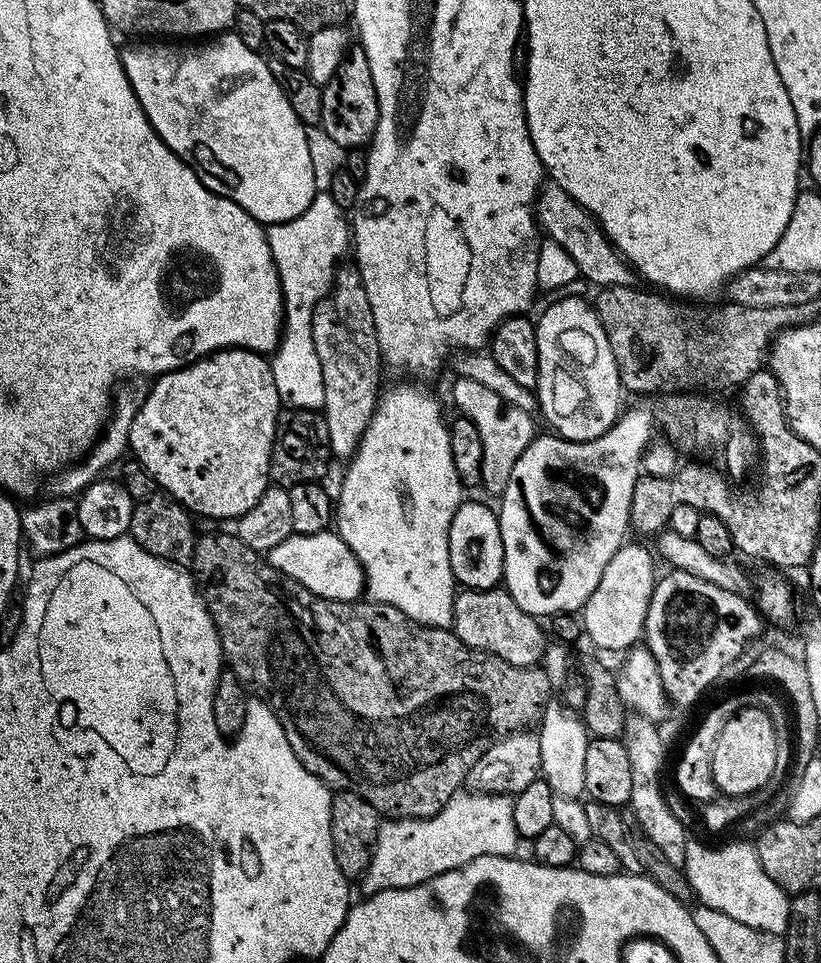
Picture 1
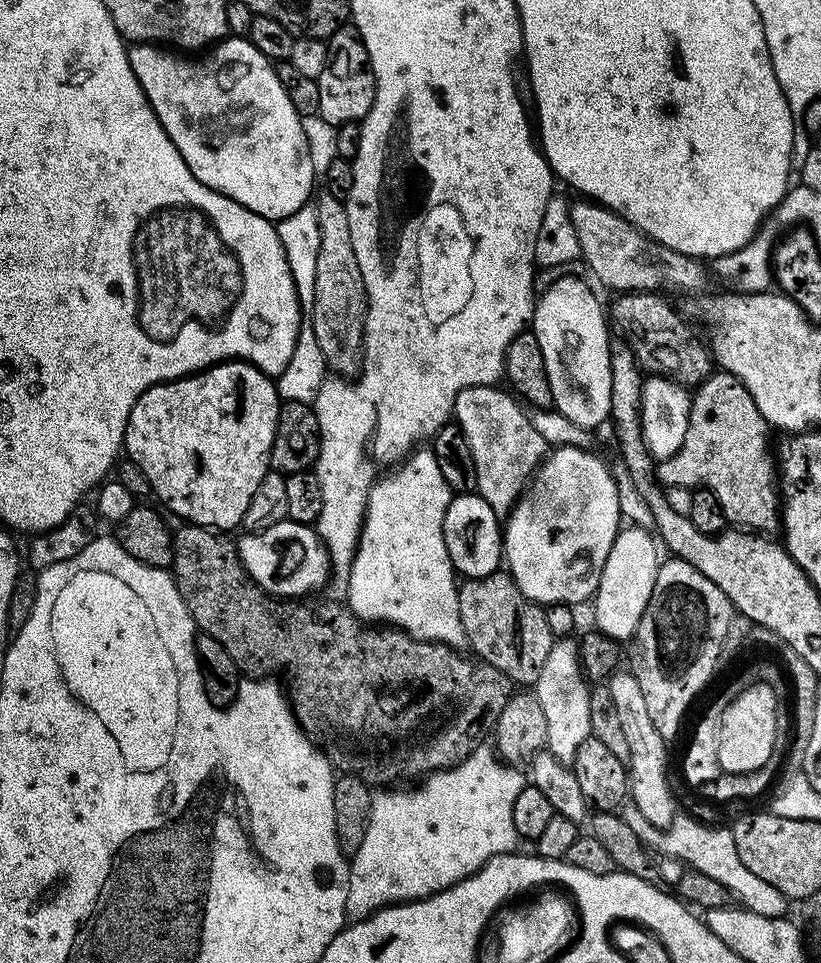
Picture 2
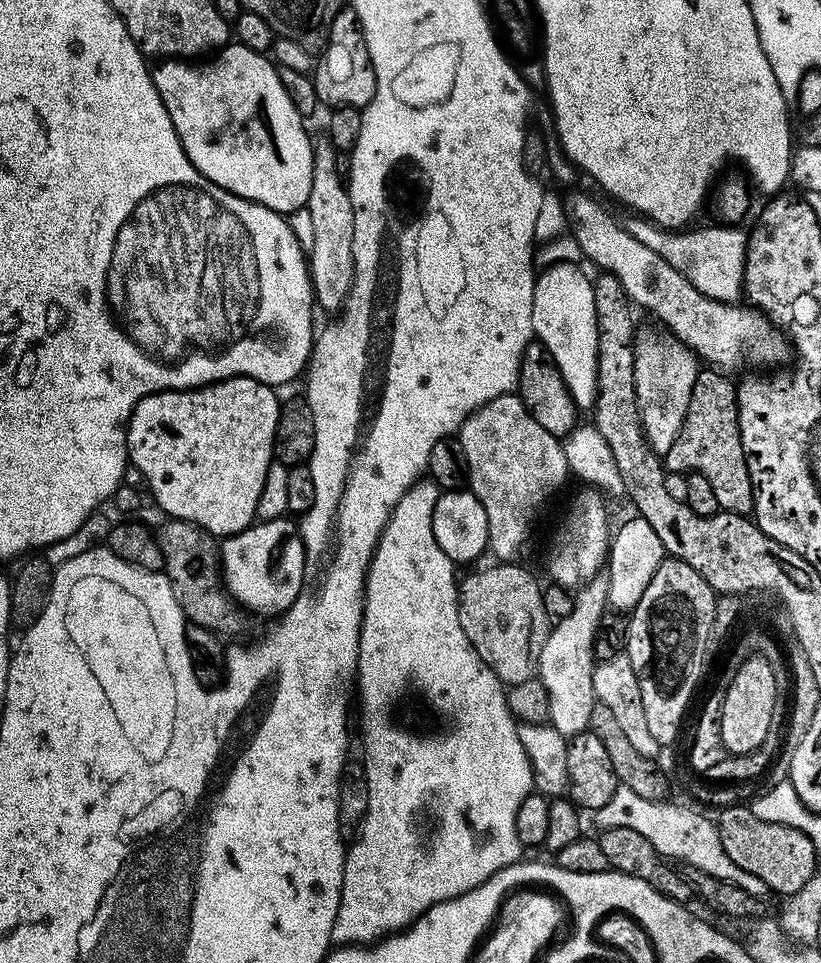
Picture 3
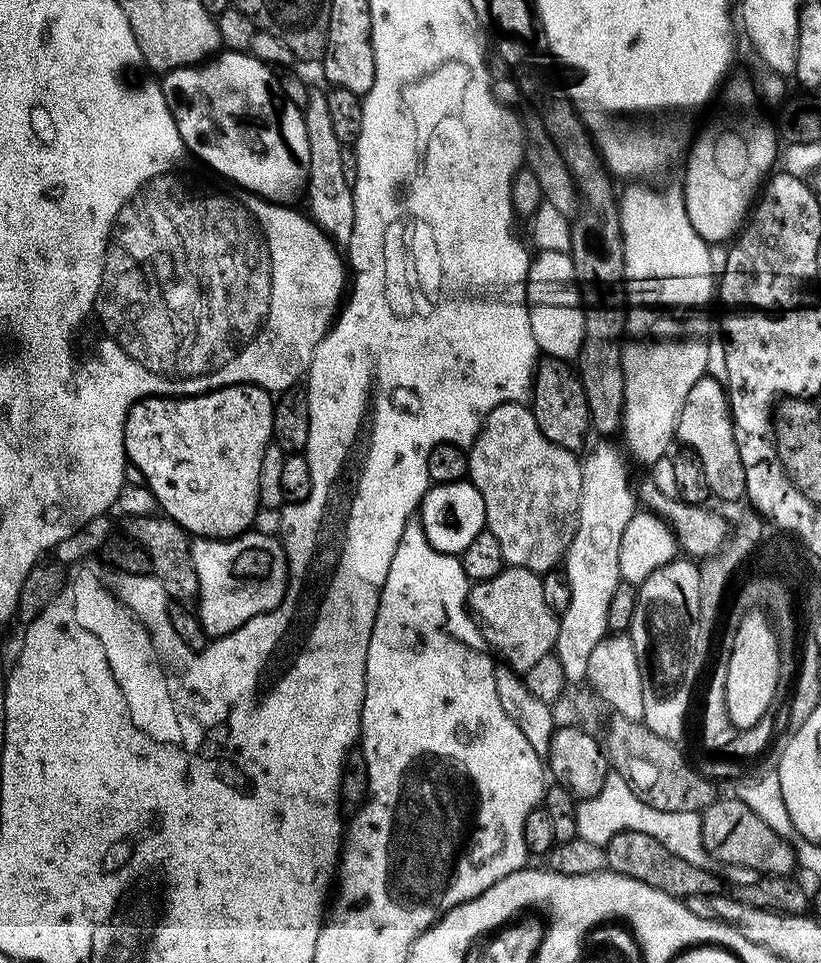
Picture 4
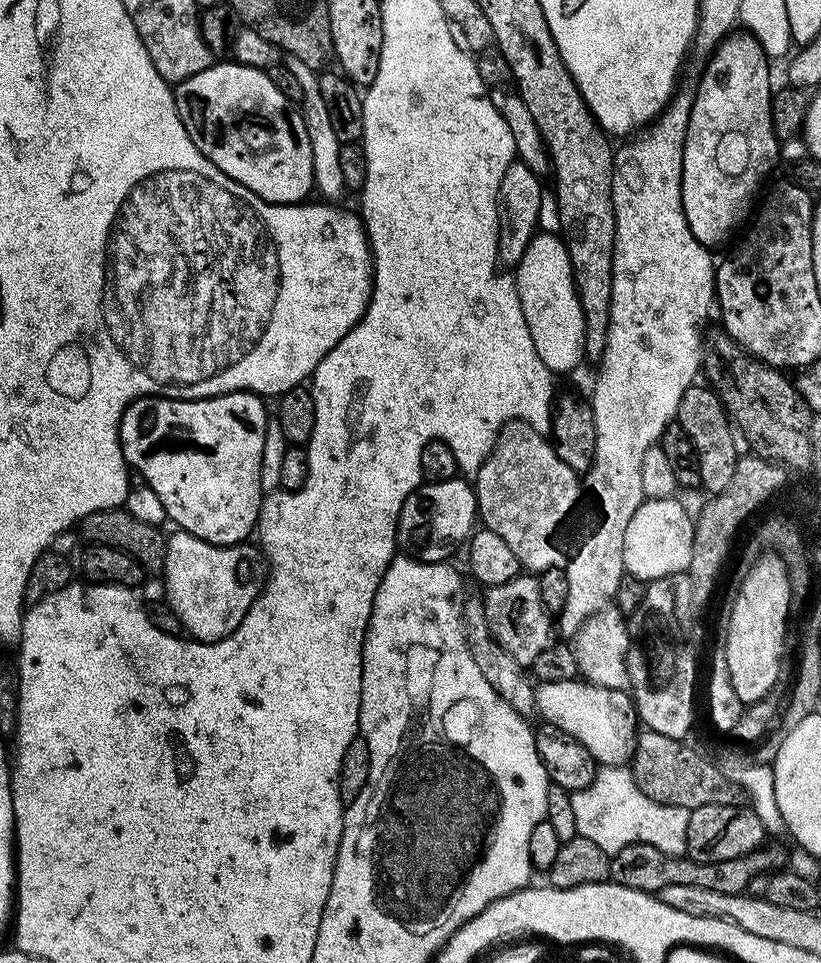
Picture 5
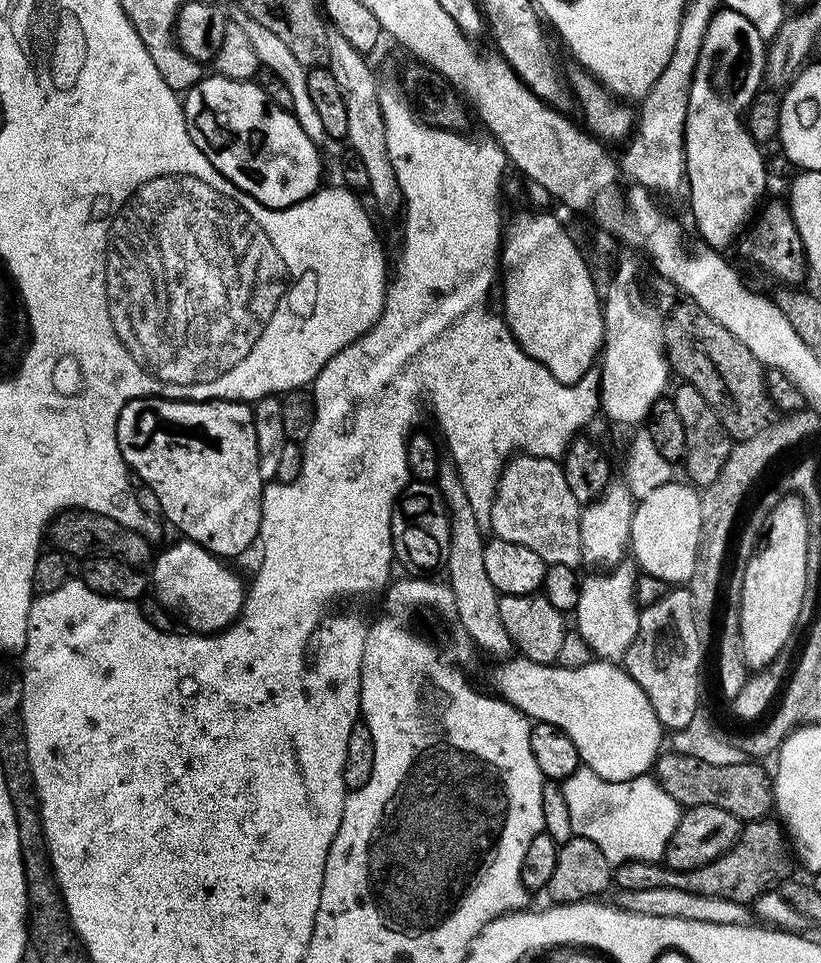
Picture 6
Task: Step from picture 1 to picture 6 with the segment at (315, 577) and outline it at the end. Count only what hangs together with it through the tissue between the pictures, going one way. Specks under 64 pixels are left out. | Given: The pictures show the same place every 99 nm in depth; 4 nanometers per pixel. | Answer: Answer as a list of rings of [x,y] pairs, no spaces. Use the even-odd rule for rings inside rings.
[[[187,538],[177,541],[161,553],[159,551],[150,566],[150,584],[156,599],[177,615],[182,614],[193,633],[215,635],[224,631],[243,612],[246,584],[243,584],[241,578],[232,569],[224,565],[227,563],[223,559],[206,551],[200,544]]]

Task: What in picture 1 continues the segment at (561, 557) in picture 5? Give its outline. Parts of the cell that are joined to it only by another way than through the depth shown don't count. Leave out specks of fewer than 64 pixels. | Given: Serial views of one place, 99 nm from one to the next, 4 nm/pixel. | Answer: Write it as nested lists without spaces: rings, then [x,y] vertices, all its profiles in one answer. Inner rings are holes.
[[[453,379],[452,400],[456,403],[456,412],[470,418],[474,426],[478,426],[478,435],[482,437],[482,478],[483,491],[499,494],[506,490],[506,482],[510,482],[510,473],[518,458],[522,458],[522,450],[530,446],[538,429],[532,425],[533,413],[518,410],[518,406],[508,404],[494,390],[482,386],[473,380]]]

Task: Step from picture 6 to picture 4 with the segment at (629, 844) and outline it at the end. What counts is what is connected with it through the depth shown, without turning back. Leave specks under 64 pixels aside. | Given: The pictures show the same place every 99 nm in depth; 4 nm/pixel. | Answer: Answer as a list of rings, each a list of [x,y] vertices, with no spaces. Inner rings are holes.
[[[609,771],[606,786],[594,798],[579,801],[576,805],[578,814],[578,836],[595,844],[606,845],[614,834],[622,830],[638,830],[638,834],[650,834],[650,838],[658,838],[670,850],[670,854],[678,854],[686,862],[694,862],[694,866],[705,866],[710,857],[706,846],[702,846],[701,813],[699,812],[663,812],[654,810],[654,806],[646,806],[638,794],[617,772]]]

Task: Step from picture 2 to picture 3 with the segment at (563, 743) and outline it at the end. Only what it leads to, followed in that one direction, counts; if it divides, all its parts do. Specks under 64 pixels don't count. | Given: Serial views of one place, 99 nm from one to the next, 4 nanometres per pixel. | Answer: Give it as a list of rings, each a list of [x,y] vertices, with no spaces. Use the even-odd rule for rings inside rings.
[[[593,578],[575,593],[570,616],[558,621],[549,631],[542,646],[538,679],[546,686],[550,694],[550,714],[548,719],[552,727],[566,738],[577,736],[585,731],[590,722],[590,710],[594,703],[592,694],[592,669],[594,653],[592,643],[596,641],[600,626],[600,617],[605,615],[608,604],[607,587]]]

